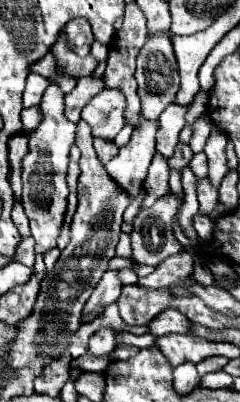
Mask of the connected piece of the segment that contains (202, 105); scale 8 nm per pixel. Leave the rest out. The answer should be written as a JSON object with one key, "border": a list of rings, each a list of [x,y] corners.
{"border":[[[201,90],[194,99],[191,108],[188,110],[185,120],[187,125],[193,125],[196,119],[203,113],[207,112],[208,106],[208,93]]]}

